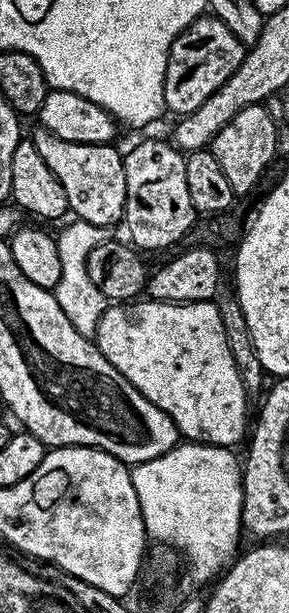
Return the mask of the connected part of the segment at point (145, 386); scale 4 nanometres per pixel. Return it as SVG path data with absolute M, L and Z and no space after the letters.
M150 298L138 302L115 302L103 312L93 339L109 363L137 390L141 390L145 398L158 404L160 410L176 424L180 437L212 446L235 446L243 431L245 436L249 397L237 374L237 366L221 326L221 314L214 303L165 304L162 300Z

